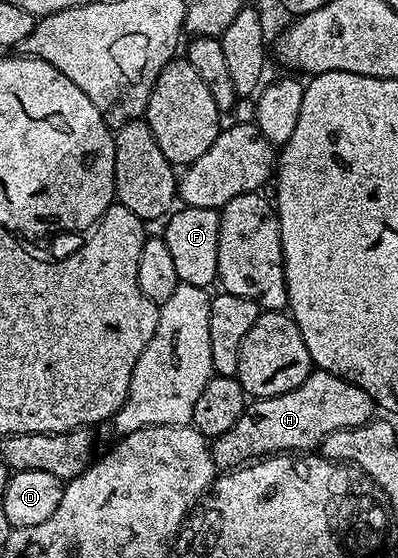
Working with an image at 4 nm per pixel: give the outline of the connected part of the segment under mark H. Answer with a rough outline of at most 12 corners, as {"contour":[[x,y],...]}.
{"contour":[[314,368],[212,438],[228,471],[313,451],[374,420],[371,395]]}

